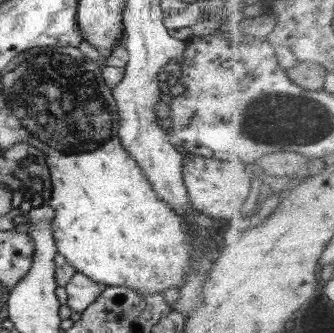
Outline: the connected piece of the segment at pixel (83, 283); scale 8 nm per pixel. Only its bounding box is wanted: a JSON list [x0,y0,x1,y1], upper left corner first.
[64,272,105,313]

